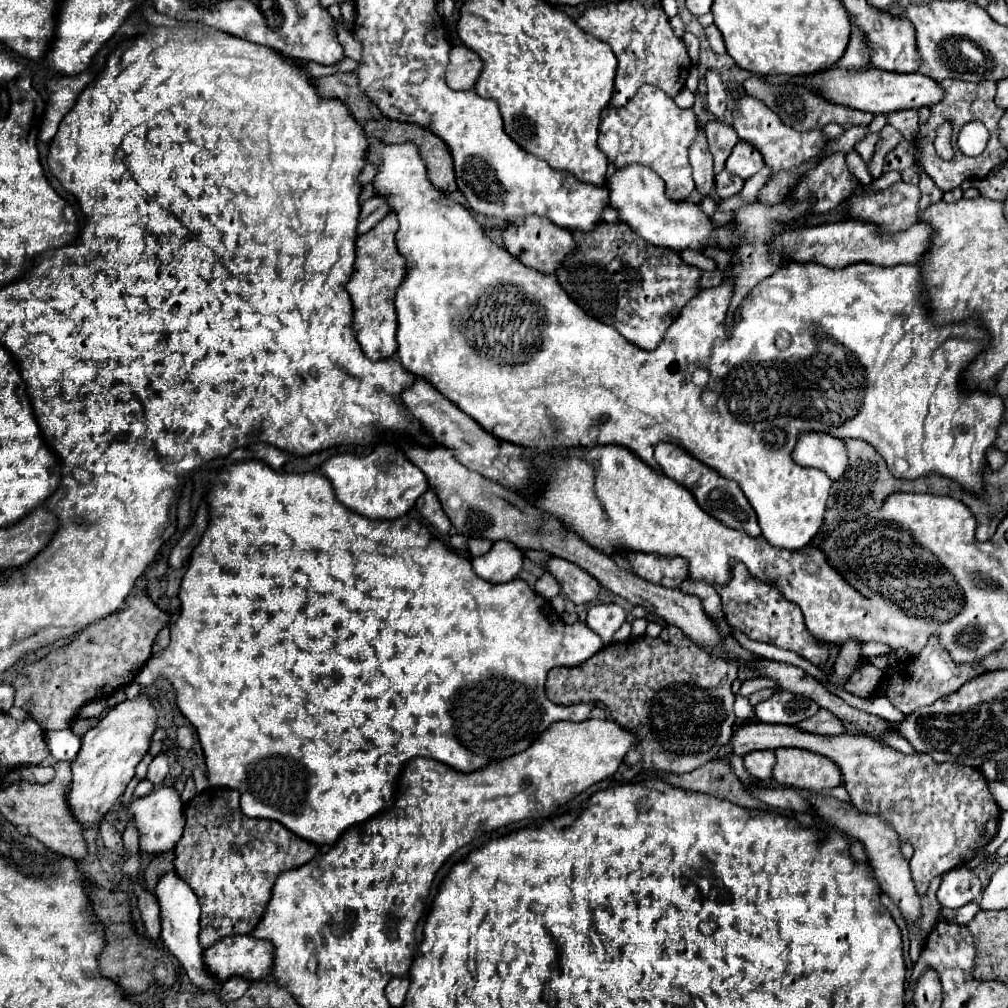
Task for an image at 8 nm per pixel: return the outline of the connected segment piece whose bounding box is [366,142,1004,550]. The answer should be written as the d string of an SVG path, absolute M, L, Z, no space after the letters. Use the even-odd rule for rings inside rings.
M368 142L366 148L366 160L378 168L378 174L372 180L372 186L376 190L376 196L384 196L390 204L390 212L398 216L400 228L396 232L396 246L398 252L406 258L406 278L402 284L396 288L396 312L398 314L398 360L404 370L426 378L440 394L450 398L462 412L478 420L478 424L494 434L500 440L518 444L518 446L528 446L544 452L546 448L552 446L596 446L596 444L618 444L628 450L632 450L642 462L646 462L652 468L661 469L656 460L654 460L654 446L658 442L674 442L680 444L684 450L688 450L692 456L702 460L704 464L714 466L722 476L732 478L738 482L742 492L746 494L748 502L756 510L762 536L770 540L770 544L778 548L790 548L798 550L804 548L806 544L812 542L812 538L818 534L824 512L826 512L826 502L830 494L832 480L821 470L815 468L806 468L798 466L792 462L790 454L796 446L796 436L798 432L826 432L832 434L840 440L846 438L858 438L866 440L872 444L878 454L886 460L890 472L898 478L910 478L916 480L924 474L938 472L946 478L952 478L960 482L970 494L982 496L982 468L986 464L986 448L994 444L998 436L998 424L1002 422L1002 412L1004 412L1004 402L1000 396L990 396L986 392L970 392L964 394L958 386L958 380L962 372L966 370L966 364L978 356L978 352L988 344L988 332L974 320L962 322L962 324L950 324L944 328L938 328L932 324L932 316L926 308L926 298L922 294L922 284L920 284L920 268L918 264L902 264L894 268L884 268L884 266L874 266L874 264L850 264L844 270L830 270L822 264L816 262L804 262L804 264L788 264L776 272L776 276L770 276L762 280L748 296L746 300L738 306L738 316L734 320L734 332L730 338L726 338L724 324L726 324L726 312L732 296L730 284L722 282L716 288L708 288L698 292L676 316L676 320L668 326L666 334L658 342L656 350L642 350L634 344L630 344L614 326L606 326L592 316L588 316L578 304L574 304L566 292L562 292L562 286L558 284L556 276L542 274L534 268L526 268L522 262L518 262L506 248L496 246L490 238L484 236L484 230L480 224L470 216L470 212L460 206L458 202L452 202L446 198L446 194L440 194L428 180L426 176L426 164L422 164L418 150L414 144L382 144L382 142ZM540 306L544 308L544 322L540 324ZM708 366L710 368L710 388L716 388L720 394L720 400L714 408L706 408L700 400L700 394L704 388L692 384L692 374L696 368Z

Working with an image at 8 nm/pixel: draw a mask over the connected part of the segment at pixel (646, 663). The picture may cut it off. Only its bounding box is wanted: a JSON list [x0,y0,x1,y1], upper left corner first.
[546,626,738,782]

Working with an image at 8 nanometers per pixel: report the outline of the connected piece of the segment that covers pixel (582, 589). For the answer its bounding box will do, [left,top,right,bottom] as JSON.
[544,556,600,604]

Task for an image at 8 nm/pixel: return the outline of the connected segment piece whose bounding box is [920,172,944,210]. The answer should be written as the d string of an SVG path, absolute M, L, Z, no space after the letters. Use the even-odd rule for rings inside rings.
M920 172L920 192L922 192L922 196L920 196L920 208L922 210L928 208L930 204L938 202L944 196L944 192L924 172Z

